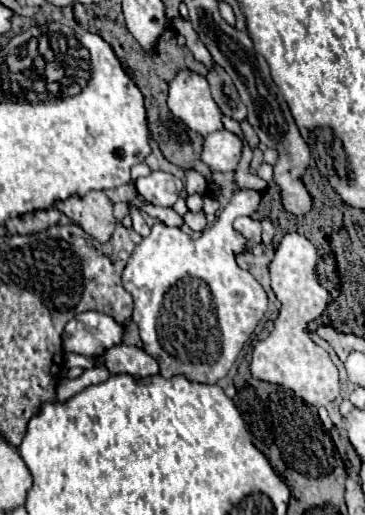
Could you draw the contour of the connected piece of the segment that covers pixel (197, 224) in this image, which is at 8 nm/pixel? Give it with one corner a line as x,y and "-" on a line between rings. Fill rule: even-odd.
189,210
189,212
183,216
183,220
185,220
185,224
187,224
191,230
195,230
195,232
197,232
197,230
203,230
205,224
207,224
203,212
191,212
191,210

